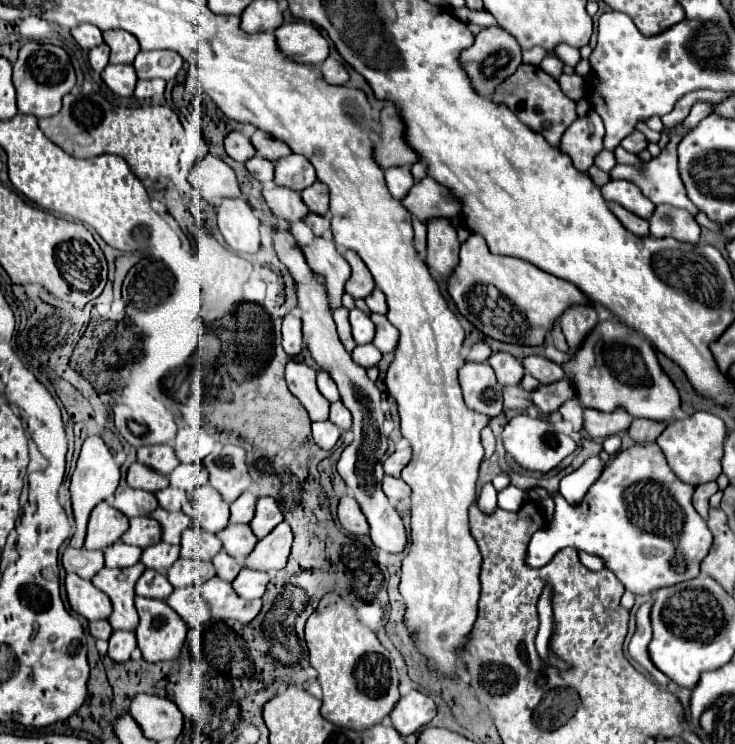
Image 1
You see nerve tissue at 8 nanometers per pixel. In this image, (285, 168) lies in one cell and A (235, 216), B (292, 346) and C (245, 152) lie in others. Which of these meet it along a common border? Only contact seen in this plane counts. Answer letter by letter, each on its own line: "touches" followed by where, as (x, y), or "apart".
A: apart
B: apart
C: apart

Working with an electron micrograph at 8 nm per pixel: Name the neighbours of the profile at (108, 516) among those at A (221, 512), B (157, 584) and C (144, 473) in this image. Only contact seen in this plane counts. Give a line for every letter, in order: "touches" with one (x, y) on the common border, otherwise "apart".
A: apart
B: apart
C: apart

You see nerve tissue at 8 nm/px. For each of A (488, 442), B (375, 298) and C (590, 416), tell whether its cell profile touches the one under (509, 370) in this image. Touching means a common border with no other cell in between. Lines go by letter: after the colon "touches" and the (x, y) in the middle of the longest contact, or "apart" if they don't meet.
A: apart
B: apart
C: apart

